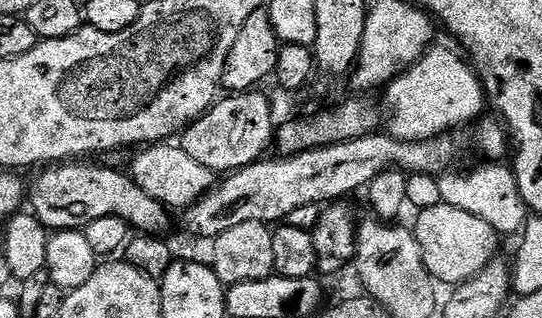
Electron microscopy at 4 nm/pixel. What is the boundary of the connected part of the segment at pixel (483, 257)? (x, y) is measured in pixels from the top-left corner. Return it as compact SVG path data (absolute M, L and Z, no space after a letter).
M440 203L436 206L421 209L417 216L418 221L412 224L412 231L414 237L418 239L424 266L435 281L441 282L443 280L444 283L450 284L449 286L457 286L463 280L469 280L471 276L477 276L479 270L495 259L494 247L497 246L499 237L496 235L494 228L488 226L488 222L476 218L476 214L468 214L468 210L456 210L456 206Z

